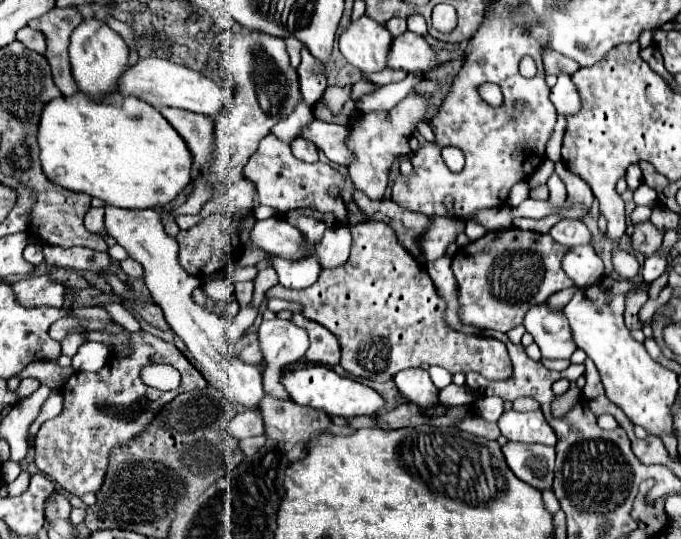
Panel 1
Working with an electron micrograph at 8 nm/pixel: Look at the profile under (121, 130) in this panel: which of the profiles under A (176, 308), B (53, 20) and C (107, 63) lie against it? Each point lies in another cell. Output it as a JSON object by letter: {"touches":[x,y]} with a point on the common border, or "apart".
{"A":{"touches":[131,208]},"B":{"touches":[69,96]},"C":{"touches":[92,99]}}

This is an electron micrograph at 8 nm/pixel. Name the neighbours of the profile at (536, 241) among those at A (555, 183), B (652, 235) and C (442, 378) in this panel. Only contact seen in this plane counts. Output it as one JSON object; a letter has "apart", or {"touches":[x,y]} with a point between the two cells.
{"A":"apart","B":"apart","C":"apart"}

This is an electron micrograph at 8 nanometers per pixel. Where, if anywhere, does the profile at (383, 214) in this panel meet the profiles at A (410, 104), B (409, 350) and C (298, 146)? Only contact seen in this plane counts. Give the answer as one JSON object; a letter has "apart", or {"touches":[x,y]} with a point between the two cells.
{"A":{"touches":[368,196]},"B":{"touches":[396,237]},"C":"apart"}

